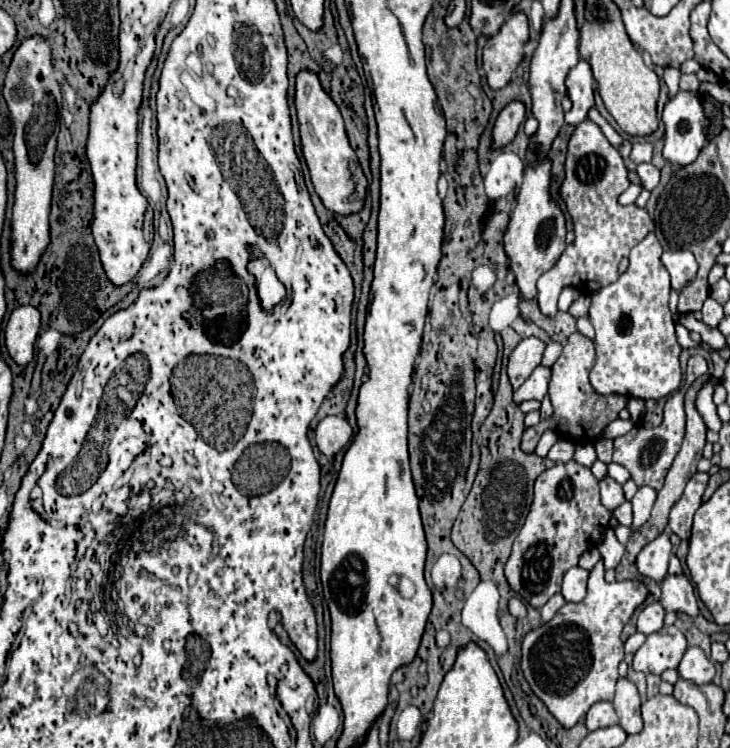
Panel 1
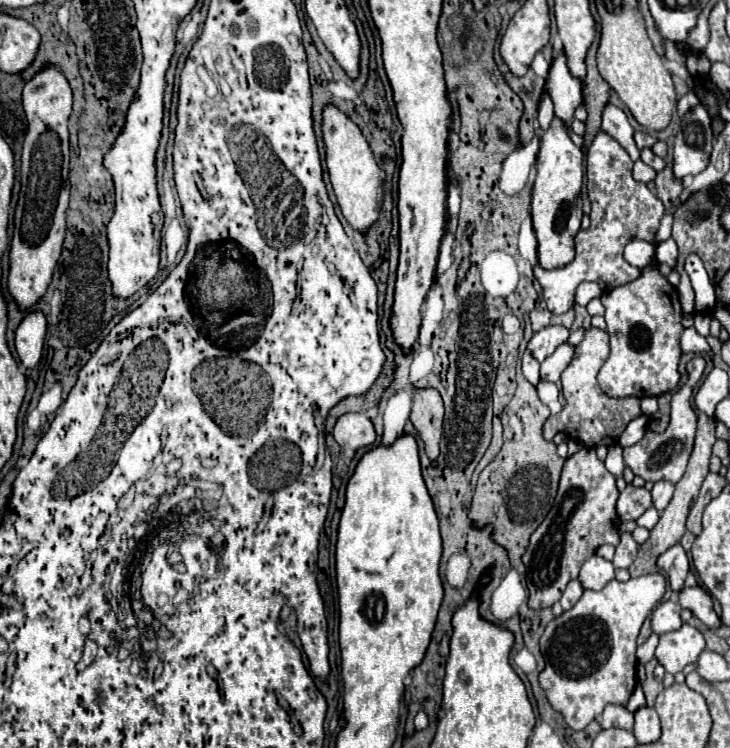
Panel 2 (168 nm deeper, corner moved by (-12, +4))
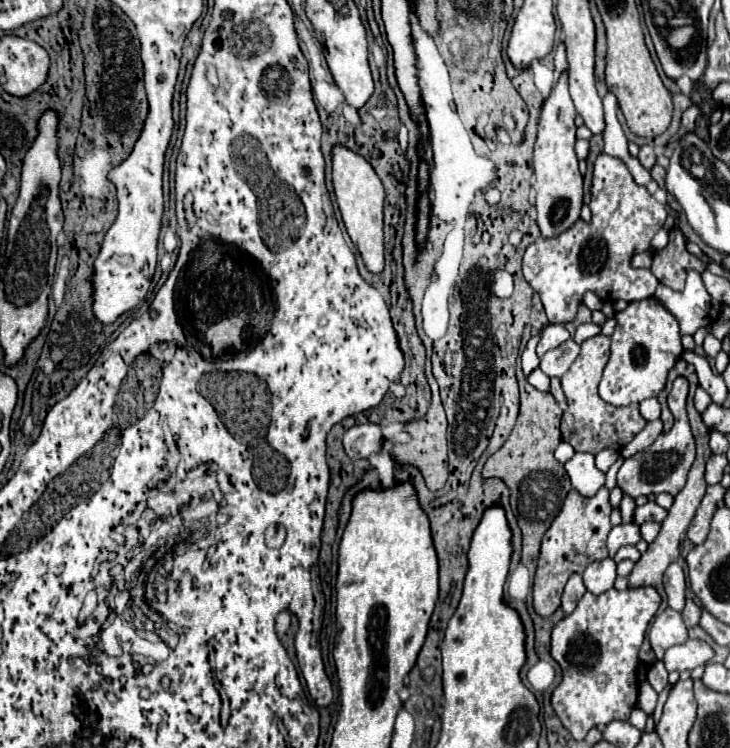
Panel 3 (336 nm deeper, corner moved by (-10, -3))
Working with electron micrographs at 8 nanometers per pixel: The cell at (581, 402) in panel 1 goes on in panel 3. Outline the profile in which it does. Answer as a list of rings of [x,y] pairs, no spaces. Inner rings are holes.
[[[596,335],[582,343],[582,351],[572,367],[562,377],[562,389],[568,399],[568,409],[562,417],[562,441],[570,443],[576,451],[588,451],[592,455],[600,453],[602,449],[616,449],[620,451],[628,445],[644,427],[646,419],[638,411],[638,403],[626,407],[614,407],[600,399],[598,383],[602,379],[602,371],[610,357],[610,337]]]

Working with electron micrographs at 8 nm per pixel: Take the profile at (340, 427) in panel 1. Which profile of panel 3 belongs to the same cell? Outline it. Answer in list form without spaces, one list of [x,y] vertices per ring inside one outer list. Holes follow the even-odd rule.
[[[374,423],[354,425],[344,433],[344,449],[348,457],[362,457],[368,459],[382,451],[382,429]]]

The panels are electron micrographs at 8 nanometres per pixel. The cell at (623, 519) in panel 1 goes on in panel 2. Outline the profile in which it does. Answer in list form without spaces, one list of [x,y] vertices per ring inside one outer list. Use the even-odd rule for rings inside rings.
[[[648,508],[636,522],[638,522],[638,526],[644,526],[644,528],[648,528],[648,530],[652,530],[654,526],[656,526],[656,522],[658,522],[658,518],[660,518],[660,514],[658,514],[658,510],[656,508]]]

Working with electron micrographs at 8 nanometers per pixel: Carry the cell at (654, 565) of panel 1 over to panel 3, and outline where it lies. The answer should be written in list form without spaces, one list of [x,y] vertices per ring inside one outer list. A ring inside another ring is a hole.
[[[672,563],[666,573],[664,573],[664,589],[668,595],[668,605],[674,611],[684,609],[684,599],[686,599],[686,577],[684,571],[678,563]]]

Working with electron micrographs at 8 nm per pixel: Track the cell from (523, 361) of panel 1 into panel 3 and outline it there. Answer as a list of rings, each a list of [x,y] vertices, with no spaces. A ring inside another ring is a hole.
[[[548,325],[548,327],[544,329],[540,341],[538,341],[538,347],[536,347],[538,357],[542,357],[546,351],[562,345],[568,337],[570,337],[570,333],[568,333],[568,329],[566,329],[564,325]]]

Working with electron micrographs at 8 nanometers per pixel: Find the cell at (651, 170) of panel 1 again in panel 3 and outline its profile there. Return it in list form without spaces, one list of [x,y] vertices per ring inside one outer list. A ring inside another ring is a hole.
[[[642,145],[640,153],[638,153],[638,159],[640,159],[640,163],[646,169],[652,169],[652,165],[656,163],[656,151],[654,151],[654,147],[652,145]]]

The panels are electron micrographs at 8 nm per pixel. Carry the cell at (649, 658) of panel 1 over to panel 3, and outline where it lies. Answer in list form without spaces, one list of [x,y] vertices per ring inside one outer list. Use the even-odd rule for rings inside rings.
[[[688,639],[682,645],[674,645],[666,651],[666,655],[662,657],[664,665],[668,671],[692,671],[698,665],[706,665],[708,661],[712,661],[714,651],[706,641],[698,641],[698,639]]]

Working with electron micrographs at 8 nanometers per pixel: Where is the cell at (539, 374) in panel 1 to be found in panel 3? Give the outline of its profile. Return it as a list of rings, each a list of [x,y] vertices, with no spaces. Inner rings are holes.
[[[570,337],[568,341],[564,341],[560,347],[550,349],[542,359],[540,359],[540,369],[548,375],[548,377],[562,377],[570,365],[574,363],[574,359],[580,353],[580,345]]]

